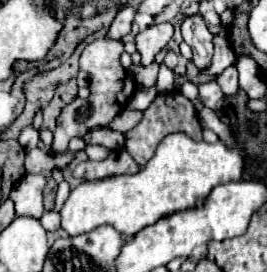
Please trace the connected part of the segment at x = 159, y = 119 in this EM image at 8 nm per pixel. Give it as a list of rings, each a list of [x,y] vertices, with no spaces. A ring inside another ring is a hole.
[[[159,94],[153,104],[143,112],[141,122],[131,128],[129,132],[125,132],[125,150],[131,154],[131,158],[143,168],[147,164],[147,160],[151,160],[151,156],[155,154],[155,148],[159,146],[159,142],[163,140],[163,136],[171,134],[171,132],[183,132],[193,140],[201,140],[201,122],[199,122],[199,114],[195,110],[195,106],[191,104],[191,100],[187,100],[183,94]]]

